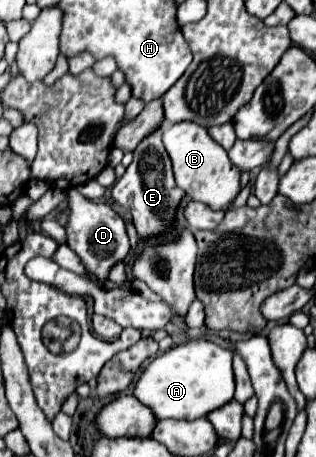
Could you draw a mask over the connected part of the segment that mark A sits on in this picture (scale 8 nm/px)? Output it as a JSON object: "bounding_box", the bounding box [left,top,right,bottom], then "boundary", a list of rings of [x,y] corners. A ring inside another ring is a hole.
{"bounding_box":[134,341,234,419],"boundary":[[[186,341],[152,359],[134,385],[134,397],[148,405],[156,419],[198,419],[234,397],[232,353],[212,341]]]}

